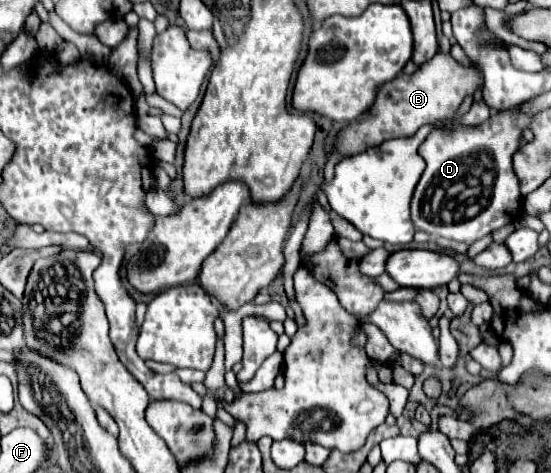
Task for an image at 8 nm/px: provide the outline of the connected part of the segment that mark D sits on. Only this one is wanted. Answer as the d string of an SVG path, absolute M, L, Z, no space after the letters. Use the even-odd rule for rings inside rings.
M511 108L473 128L453 126L431 132L419 146L419 154L427 162L427 168L413 194L411 216L415 230L471 246L493 230L511 224L521 212L519 180L513 172L511 158L519 148L521 128L527 128L529 120L529 116ZM483 152L487 152L487 188L483 188L485 166L479 160Z

